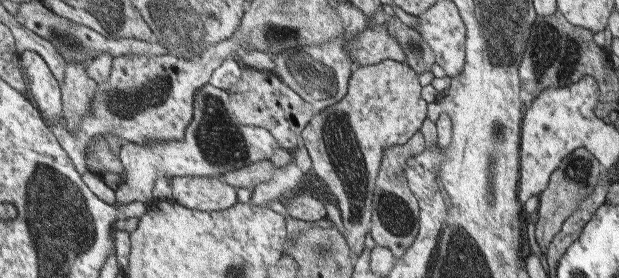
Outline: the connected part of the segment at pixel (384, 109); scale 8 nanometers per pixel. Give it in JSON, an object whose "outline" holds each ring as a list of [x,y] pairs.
{"outline":[[[386,59],[375,65],[357,65],[354,67],[346,99],[337,105],[332,105],[319,114],[313,115],[309,125],[303,129],[301,143],[307,148],[312,168],[325,181],[334,197],[337,197],[338,208],[341,211],[345,239],[347,245],[357,254],[364,247],[365,235],[370,232],[373,217],[372,201],[376,188],[379,165],[385,147],[407,143],[423,125],[427,117],[427,103],[421,97],[419,77],[406,63]]]}

